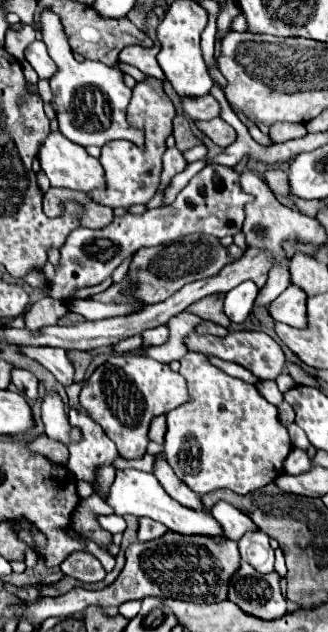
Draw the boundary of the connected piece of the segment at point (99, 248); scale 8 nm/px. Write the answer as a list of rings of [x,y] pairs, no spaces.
[[[206,164],[202,172],[198,172],[184,190],[178,192],[176,200],[164,208],[146,210],[144,214],[126,214],[116,218],[110,226],[92,230],[92,228],[76,228],[66,244],[60,248],[60,268],[56,268],[56,278],[52,284],[44,286],[48,296],[68,302],[76,288],[92,286],[108,278],[118,264],[144,246],[158,246],[172,240],[178,240],[188,234],[210,234],[216,238],[234,236],[242,230],[244,208],[246,202],[252,202],[254,196],[246,194],[240,186],[240,174],[230,166]]]

